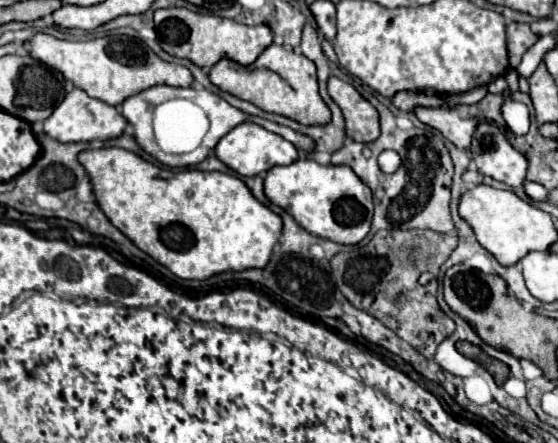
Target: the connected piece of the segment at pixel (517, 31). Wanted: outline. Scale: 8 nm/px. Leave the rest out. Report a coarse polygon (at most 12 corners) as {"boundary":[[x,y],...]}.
{"boundary":[[528,24],[506,26],[509,66],[538,40]]}

